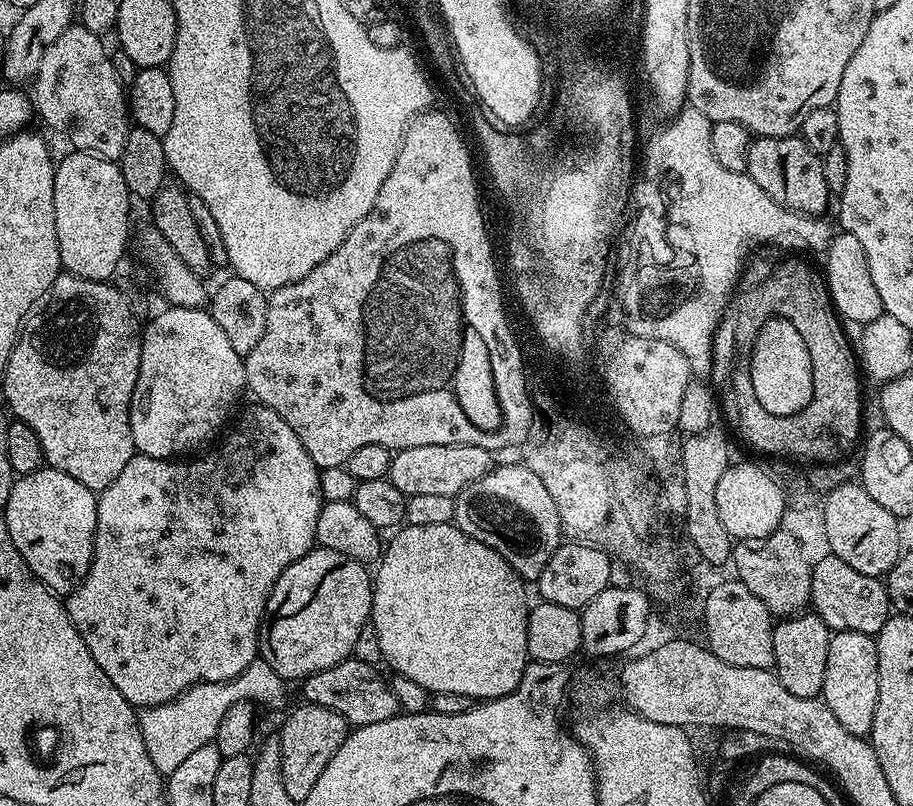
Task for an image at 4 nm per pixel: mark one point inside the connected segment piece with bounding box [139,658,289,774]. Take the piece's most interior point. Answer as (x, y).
(172, 730)

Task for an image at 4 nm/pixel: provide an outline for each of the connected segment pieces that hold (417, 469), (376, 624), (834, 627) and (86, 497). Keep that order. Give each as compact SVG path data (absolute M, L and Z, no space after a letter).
M431 444L399 449L393 455L386 479L407 498L414 494L446 494L455 498L470 482L482 478L494 467L494 452L465 444Z
M455 523L443 524L442 526L414 526L409 524L401 527L395 533L392 541L387 541L382 555L374 568L374 583L372 586L372 614L370 627L378 634L378 646L382 646L384 655L383 663L389 664L395 675L410 678L410 682L418 682L429 694L445 692L446 694L462 694L469 696L473 702L487 702L497 700L500 696L510 694L518 686L526 666L530 662L528 647L526 646L526 626L528 625L528 610L530 600L524 597L525 581L512 569L490 546L470 538Z
M824 554L820 561L812 564L811 611L826 622L832 632L854 630L867 636L875 636L886 626L890 615L888 590L883 579L858 574L854 566L846 566L842 558Z
M47 466L38 469L37 472L31 472L30 474L19 477L12 485L10 498L2 510L2 519L6 522L6 530L10 530L10 538L14 542L14 546L18 546L18 554L22 554L26 566L30 566L32 573L54 593L67 594L73 592L82 582L82 578L86 578L86 574L90 570L90 566L92 565L92 551L94 550L94 538L96 537L96 497L97 493L90 491L86 486L82 486L82 482L74 482L74 478L70 478L70 474L62 474L58 470Z

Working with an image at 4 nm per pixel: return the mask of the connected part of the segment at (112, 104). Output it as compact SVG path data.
M69 30L58 34L58 42L42 54L42 66L38 66L34 77L34 108L52 128L60 132L72 132L68 140L72 146L82 146L83 151L104 157L105 160L119 161L122 146L126 146L126 134L130 127L130 113L126 99L125 85L121 84L112 65L109 49L104 49L105 41L99 36L83 30Z

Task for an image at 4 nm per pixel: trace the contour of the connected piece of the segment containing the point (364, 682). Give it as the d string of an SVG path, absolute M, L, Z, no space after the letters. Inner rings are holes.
M355 658L343 660L340 664L304 677L303 699L314 706L326 706L326 710L342 714L348 725L357 728L370 726L374 722L386 722L386 718L401 715L402 709L398 698L394 698L391 683L387 679L383 680L376 671L373 665L361 660Z

